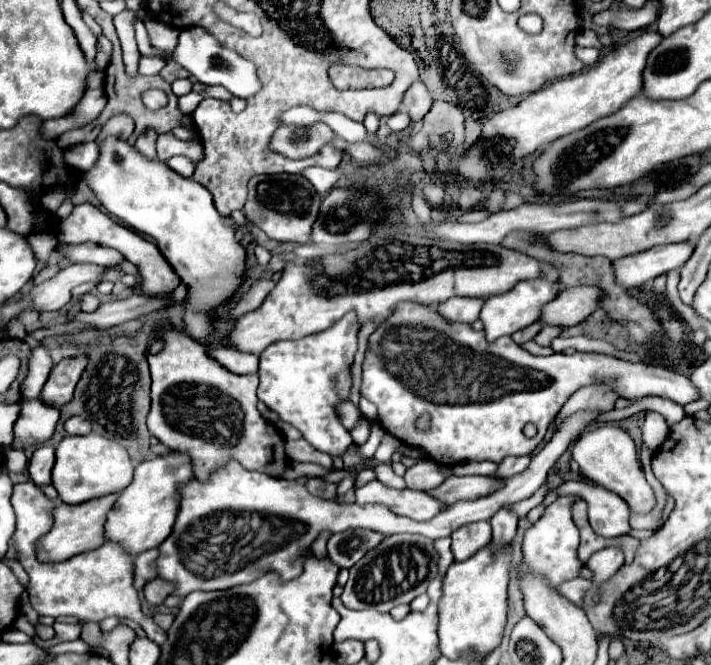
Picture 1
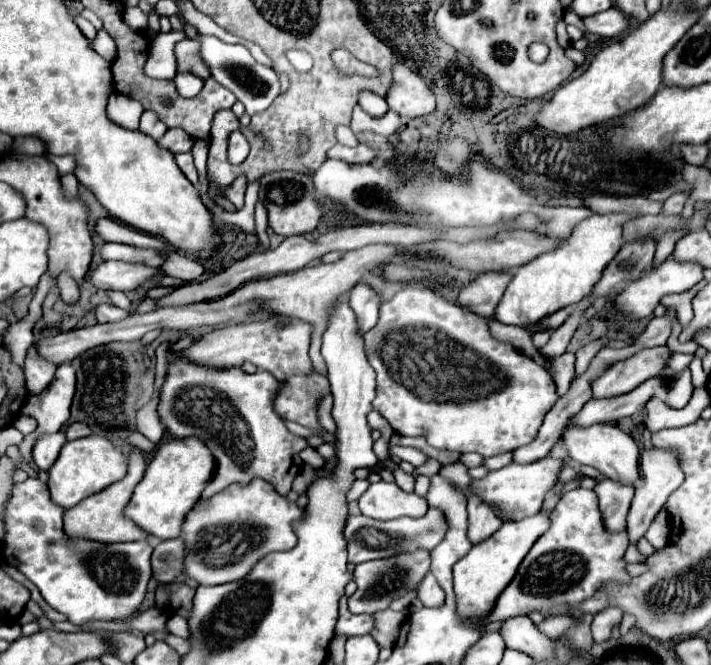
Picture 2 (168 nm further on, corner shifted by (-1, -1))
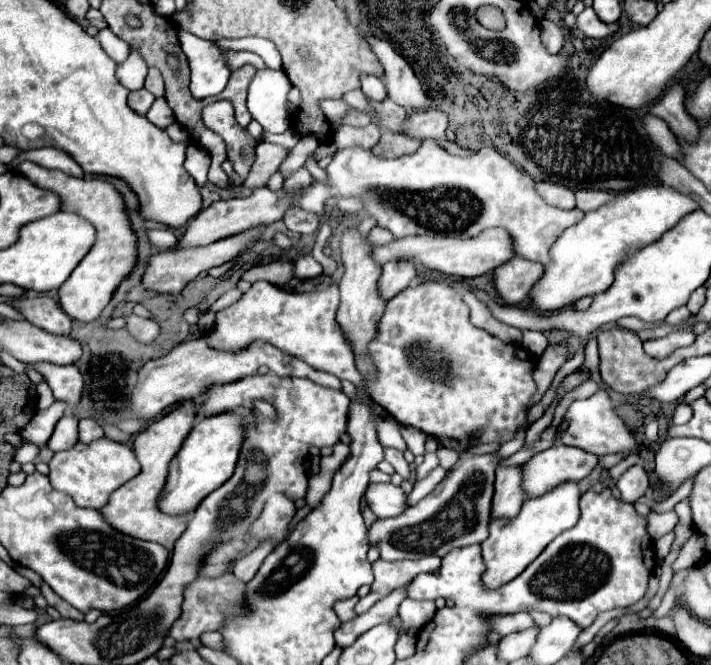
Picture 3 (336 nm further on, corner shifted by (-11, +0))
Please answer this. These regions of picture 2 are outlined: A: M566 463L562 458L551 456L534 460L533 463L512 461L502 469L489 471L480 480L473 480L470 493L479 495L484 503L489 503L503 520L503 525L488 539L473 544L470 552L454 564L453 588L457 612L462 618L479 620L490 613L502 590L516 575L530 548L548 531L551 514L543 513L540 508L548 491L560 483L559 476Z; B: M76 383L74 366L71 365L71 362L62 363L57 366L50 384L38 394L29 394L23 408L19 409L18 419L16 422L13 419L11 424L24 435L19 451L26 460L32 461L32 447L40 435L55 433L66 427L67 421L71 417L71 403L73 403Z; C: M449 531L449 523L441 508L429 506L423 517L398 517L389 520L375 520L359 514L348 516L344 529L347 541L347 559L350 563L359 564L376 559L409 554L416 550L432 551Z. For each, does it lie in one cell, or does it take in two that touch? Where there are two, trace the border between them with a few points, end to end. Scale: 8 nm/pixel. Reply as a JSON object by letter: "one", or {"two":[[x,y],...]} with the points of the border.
{"A":{"two":[[540,511],[529,516],[503,522]]},"B":{"two":[[20,414],[25,413],[31,416],[37,423],[36,427],[24,436]]},"C":"one"}

